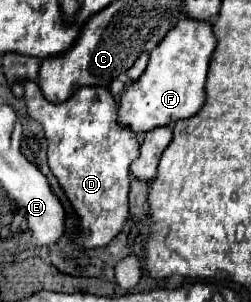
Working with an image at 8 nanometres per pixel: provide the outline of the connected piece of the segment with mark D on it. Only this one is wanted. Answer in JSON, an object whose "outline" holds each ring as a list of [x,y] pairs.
{"outline":[[[25,80],[23,88],[29,116],[45,130],[49,168],[81,218],[81,228],[91,232],[81,234],[77,242],[83,248],[107,246],[129,218],[129,164],[139,156],[137,134],[129,132],[123,124],[117,124],[117,102],[103,86],[79,88],[61,104],[45,100],[39,84],[33,80]]]}

